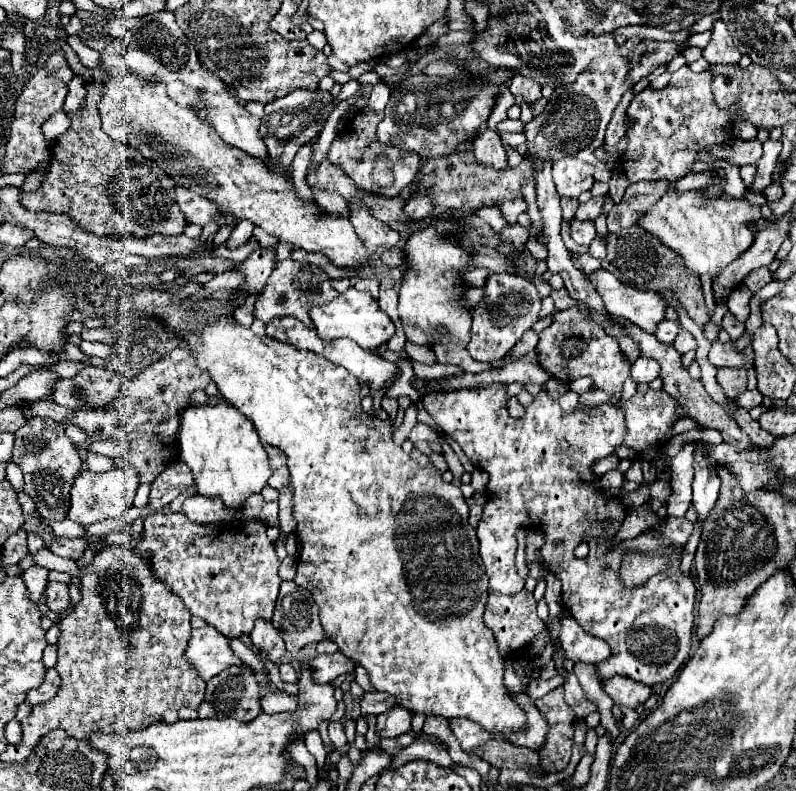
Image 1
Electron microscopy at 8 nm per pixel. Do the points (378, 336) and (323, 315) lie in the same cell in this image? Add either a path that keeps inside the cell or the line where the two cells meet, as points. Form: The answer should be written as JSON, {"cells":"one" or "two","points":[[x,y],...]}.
{"cells":"one","points":[[375,341],[336,322]]}

